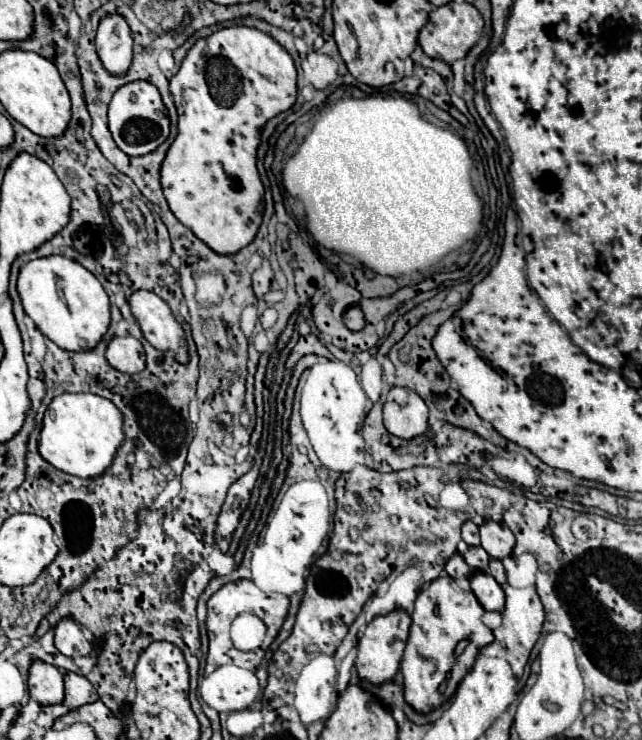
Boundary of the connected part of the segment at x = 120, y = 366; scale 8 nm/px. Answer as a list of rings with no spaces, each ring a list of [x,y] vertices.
[[[115,337],[107,347],[107,361],[121,373],[141,373],[145,369],[145,349],[143,345],[131,337]]]

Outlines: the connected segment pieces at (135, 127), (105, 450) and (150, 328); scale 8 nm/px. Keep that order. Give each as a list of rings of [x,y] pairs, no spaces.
[[[133,81],[117,89],[109,109],[109,131],[117,143],[117,147],[131,155],[141,157],[153,153],[167,137],[169,137],[169,113],[161,101],[161,95],[155,85],[149,81]]]
[[[63,393],[47,407],[39,435],[39,453],[67,475],[95,479],[113,463],[123,439],[123,415],[109,399],[93,393]]]
[[[135,291],[129,303],[145,339],[159,351],[171,351],[181,365],[187,365],[185,333],[167,303],[151,291]]]

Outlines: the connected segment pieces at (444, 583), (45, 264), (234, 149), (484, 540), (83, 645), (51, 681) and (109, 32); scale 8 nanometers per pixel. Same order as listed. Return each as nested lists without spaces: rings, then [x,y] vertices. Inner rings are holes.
[[[439,577],[423,589],[411,613],[411,629],[405,647],[405,655],[401,659],[401,673],[403,673],[403,693],[405,701],[417,713],[429,713],[441,707],[453,693],[457,691],[463,675],[475,663],[479,651],[493,643],[491,629],[483,623],[485,609],[479,605],[477,597],[471,591],[463,591],[451,577]],[[459,641],[467,641],[467,647],[459,657],[455,657],[455,647]],[[441,685],[445,691],[441,693]]]
[[[51,255],[29,261],[19,273],[17,291],[37,329],[65,351],[91,351],[109,329],[111,311],[105,289],[91,271],[73,259]]]
[[[227,27],[227,29],[221,29],[221,31],[213,33],[207,39],[199,39],[193,45],[193,49],[187,53],[187,57],[183,59],[179,73],[171,79],[169,89],[173,93],[173,99],[175,99],[175,105],[177,105],[177,113],[179,113],[179,135],[173,141],[169,153],[167,153],[165,161],[163,161],[163,167],[161,167],[163,193],[165,193],[165,199],[167,199],[173,215],[185,227],[189,227],[197,239],[201,239],[207,247],[211,247],[219,255],[233,255],[233,253],[241,251],[257,235],[257,229],[259,229],[261,217],[263,217],[263,183],[261,183],[259,171],[255,167],[255,163],[257,163],[257,149],[261,145],[261,129],[263,129],[263,125],[271,117],[275,117],[277,113],[287,111],[289,107],[293,107],[293,103],[297,99],[297,85],[295,85],[295,81],[297,81],[297,71],[295,71],[295,63],[293,63],[291,55],[275,39],[271,39],[269,35],[261,33],[259,29],[251,29],[251,27]]]
[[[485,521],[479,527],[479,533],[481,533],[481,547],[489,553],[491,559],[501,561],[513,553],[515,535],[511,533],[511,529],[507,525],[495,523],[495,521]]]
[[[65,617],[55,627],[55,647],[67,657],[89,657],[93,653],[93,645],[85,639],[81,625],[71,617]]]
[[[35,661],[29,669],[29,695],[39,705],[55,705],[63,701],[63,673],[43,661]]]
[[[107,15],[97,29],[97,55],[111,75],[125,75],[133,59],[133,39],[121,15]]]

